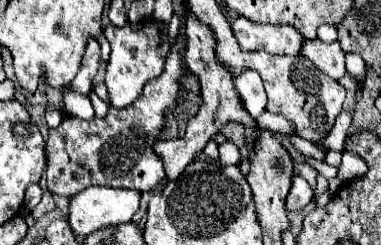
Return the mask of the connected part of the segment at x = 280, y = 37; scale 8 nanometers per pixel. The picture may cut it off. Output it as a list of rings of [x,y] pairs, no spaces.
[[[237,17],[233,33],[245,51],[267,49],[277,55],[299,55],[305,37],[293,25],[261,25],[245,17]]]

